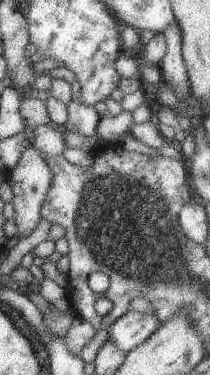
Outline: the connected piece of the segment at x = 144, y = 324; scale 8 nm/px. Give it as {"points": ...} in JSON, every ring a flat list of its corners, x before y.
{"points":[[130,309,108,329,110,341,120,350,128,354,132,349,139,347,148,337,151,337,160,327,161,319,154,311,139,313]]}

